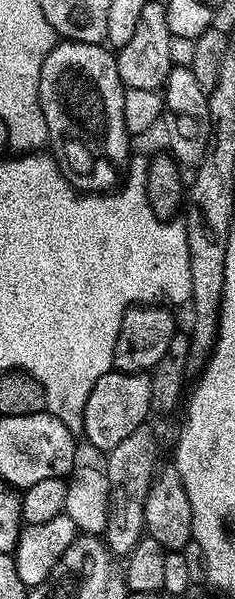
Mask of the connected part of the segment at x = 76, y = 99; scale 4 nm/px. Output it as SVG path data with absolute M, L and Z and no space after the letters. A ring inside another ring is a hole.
M62 39L46 54L44 67L40 71L38 98L44 111L44 119L48 123L48 145L60 171L66 176L67 183L81 192L101 193L113 190L120 181L118 168L121 165L123 168L132 156L132 135L124 127L126 90L120 79L117 56L105 44L93 45Z

